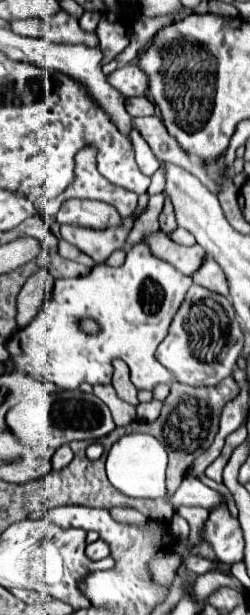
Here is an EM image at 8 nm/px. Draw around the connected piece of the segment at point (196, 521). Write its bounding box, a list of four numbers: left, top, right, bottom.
[178,507,208,547]

